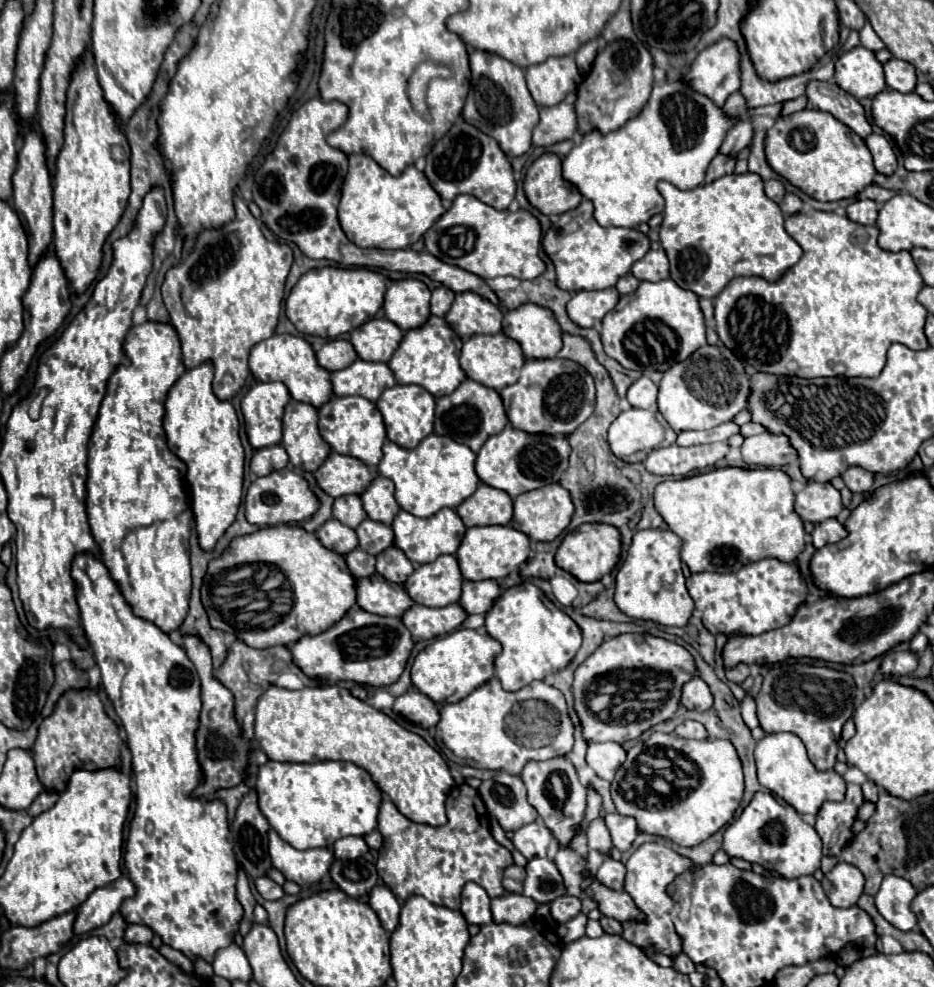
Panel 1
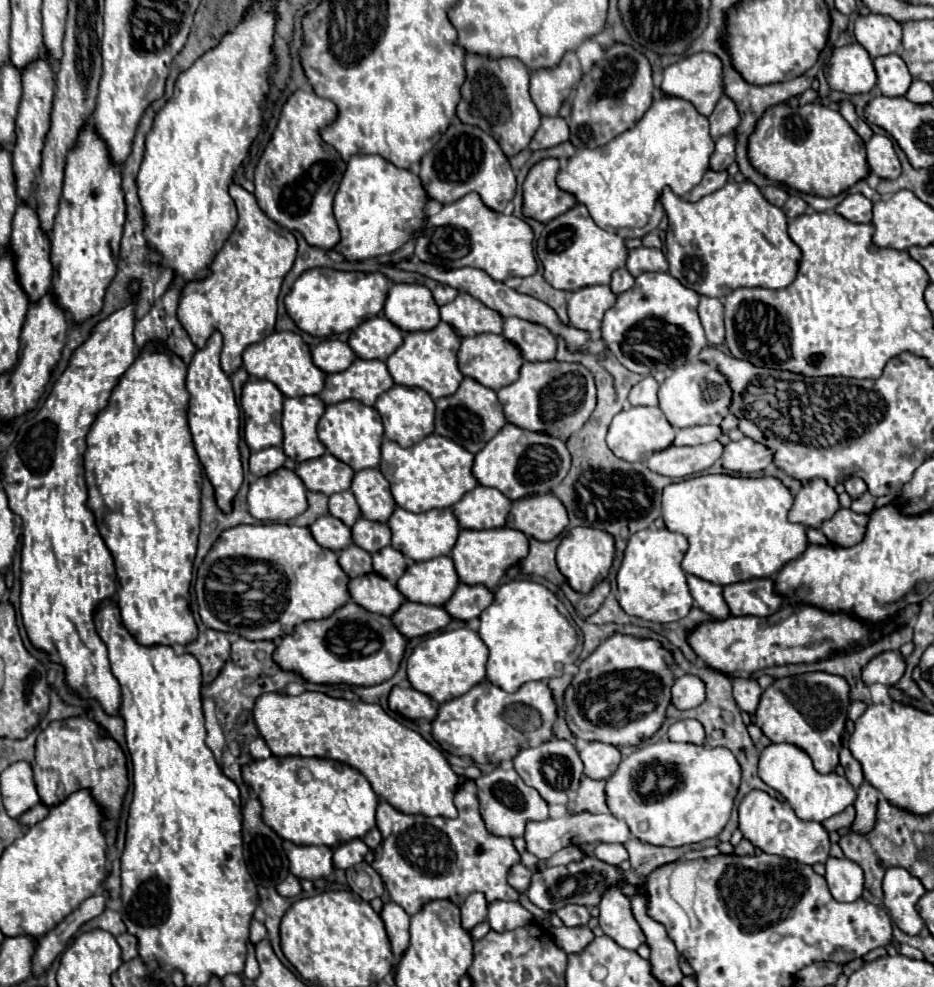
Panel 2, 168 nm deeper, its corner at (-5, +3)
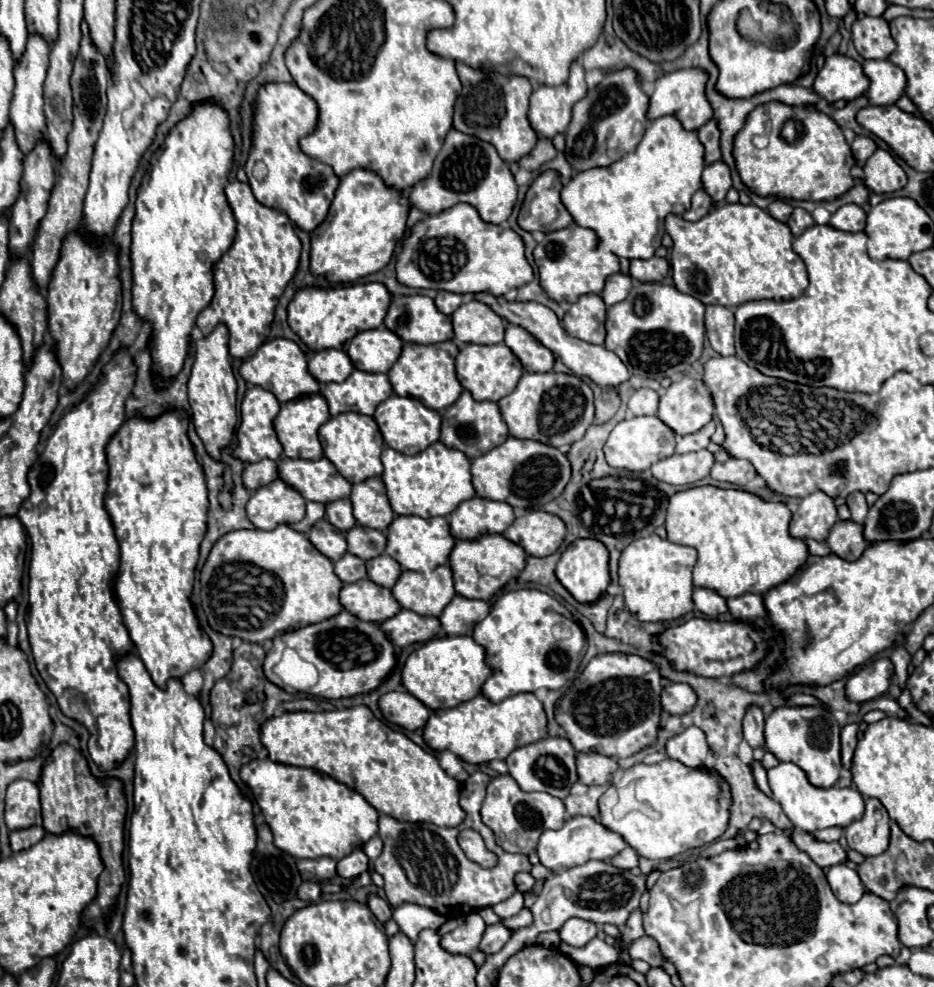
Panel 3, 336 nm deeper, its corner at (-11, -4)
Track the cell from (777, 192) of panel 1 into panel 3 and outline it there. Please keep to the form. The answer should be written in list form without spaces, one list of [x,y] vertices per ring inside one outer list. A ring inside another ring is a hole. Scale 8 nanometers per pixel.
[[[778,199],[778,201],[774,201],[766,211],[768,211],[774,219],[786,223],[788,217],[790,217],[790,213],[792,213],[792,205],[788,205],[786,201],[780,201],[780,199]]]

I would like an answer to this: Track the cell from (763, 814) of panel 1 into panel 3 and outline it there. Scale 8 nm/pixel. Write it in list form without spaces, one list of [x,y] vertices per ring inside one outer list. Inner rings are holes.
[[[794,831],[790,835],[790,839],[810,855],[810,859],[820,865],[820,867],[832,867],[832,865],[838,865],[838,863],[846,863],[846,849],[840,847],[838,841],[832,841],[832,843],[822,843],[822,841],[816,841],[810,833],[804,833],[804,831]]]

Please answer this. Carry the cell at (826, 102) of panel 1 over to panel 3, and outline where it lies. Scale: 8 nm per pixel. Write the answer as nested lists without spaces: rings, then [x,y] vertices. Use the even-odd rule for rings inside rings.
[[[856,135],[856,139],[852,141],[852,153],[856,159],[856,167],[862,167],[866,163],[866,159],[876,151],[876,145],[872,139],[868,137],[860,137]]]

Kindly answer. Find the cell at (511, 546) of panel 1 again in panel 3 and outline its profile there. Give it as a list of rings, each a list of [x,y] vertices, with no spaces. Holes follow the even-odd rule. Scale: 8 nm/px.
[[[482,535],[472,541],[456,541],[450,553],[450,569],[454,573],[456,593],[466,599],[490,601],[508,583],[508,579],[516,577],[524,569],[524,563],[524,549],[502,535]]]

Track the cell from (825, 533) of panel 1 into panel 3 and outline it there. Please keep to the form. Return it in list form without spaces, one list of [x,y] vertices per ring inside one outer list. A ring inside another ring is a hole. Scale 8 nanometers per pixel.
[[[838,521],[832,527],[826,543],[834,555],[846,561],[856,561],[868,547],[868,543],[862,537],[862,525],[854,521]]]

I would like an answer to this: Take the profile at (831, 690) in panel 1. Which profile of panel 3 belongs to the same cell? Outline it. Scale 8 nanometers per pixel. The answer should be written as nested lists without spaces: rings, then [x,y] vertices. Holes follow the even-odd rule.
[[[778,707],[766,717],[764,737],[766,737],[766,749],[772,755],[776,755],[778,761],[790,761],[790,763],[798,765],[808,775],[808,781],[814,787],[826,789],[838,781],[840,769],[842,769],[842,763],[840,763],[840,727],[828,709],[822,709],[822,707]]]

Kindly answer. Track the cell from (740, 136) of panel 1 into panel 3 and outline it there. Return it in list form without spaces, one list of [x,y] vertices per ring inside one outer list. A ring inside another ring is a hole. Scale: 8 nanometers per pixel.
[[[716,161],[712,165],[708,165],[702,173],[702,189],[708,191],[708,195],[712,195],[712,203],[718,205],[724,201],[728,189],[732,187],[732,179],[730,179],[730,169],[726,163]]]

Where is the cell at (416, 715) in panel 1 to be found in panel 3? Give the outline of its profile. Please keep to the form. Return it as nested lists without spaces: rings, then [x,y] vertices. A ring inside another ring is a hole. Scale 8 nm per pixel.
[[[408,691],[384,693],[378,701],[378,707],[388,723],[400,725],[402,729],[408,729],[408,731],[424,727],[430,715],[430,711]]]

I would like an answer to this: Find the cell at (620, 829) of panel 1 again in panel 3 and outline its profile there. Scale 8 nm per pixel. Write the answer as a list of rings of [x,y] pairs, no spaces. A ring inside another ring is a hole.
[[[572,817],[564,823],[562,829],[558,831],[544,831],[540,841],[538,841],[538,857],[540,857],[540,863],[554,871],[554,873],[560,873],[564,869],[570,869],[570,867],[576,867],[576,865],[582,865],[590,859],[598,859],[598,861],[606,861],[606,859],[612,859],[616,853],[620,853],[622,849],[626,847],[624,839],[612,831],[608,831],[602,823],[594,821],[592,817]]]

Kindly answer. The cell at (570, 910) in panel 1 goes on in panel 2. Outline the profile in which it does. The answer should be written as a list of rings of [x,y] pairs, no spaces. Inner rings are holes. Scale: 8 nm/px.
[[[566,904],[566,906],[562,906],[556,914],[558,914],[558,916],[562,918],[562,922],[564,922],[566,926],[570,926],[570,928],[574,928],[574,926],[584,926],[584,924],[588,924],[588,918],[590,918],[588,910],[586,910],[584,906],[578,906],[578,904]]]

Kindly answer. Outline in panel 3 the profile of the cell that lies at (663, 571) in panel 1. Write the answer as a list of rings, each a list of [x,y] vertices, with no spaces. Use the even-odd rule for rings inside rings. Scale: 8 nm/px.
[[[658,535],[632,541],[618,561],[618,583],[624,589],[624,603],[640,621],[672,621],[694,609],[692,567],[696,549],[670,543]]]

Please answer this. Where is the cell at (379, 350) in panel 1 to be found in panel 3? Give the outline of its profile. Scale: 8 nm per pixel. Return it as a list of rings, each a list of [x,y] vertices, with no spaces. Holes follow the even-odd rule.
[[[386,327],[362,331],[348,345],[354,369],[368,373],[388,373],[402,351],[402,339]]]

